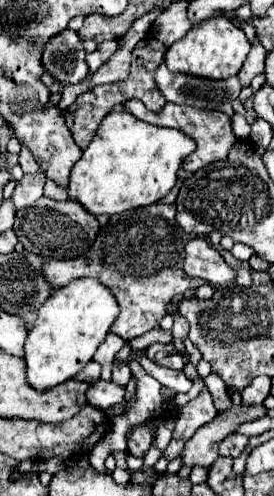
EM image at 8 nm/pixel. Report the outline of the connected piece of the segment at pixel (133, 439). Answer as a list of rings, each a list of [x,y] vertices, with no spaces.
[[[139,425],[133,428],[128,438],[128,452],[135,457],[145,457],[147,449],[151,447],[149,443],[153,440],[151,428],[146,425]]]

